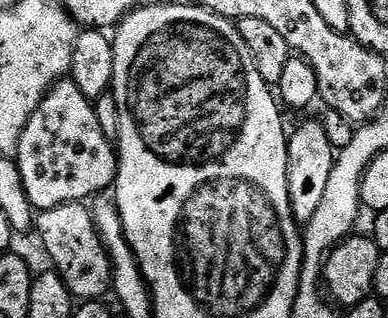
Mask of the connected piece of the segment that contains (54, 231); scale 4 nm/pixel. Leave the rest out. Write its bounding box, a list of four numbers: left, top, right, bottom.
[33,202,112,301]

